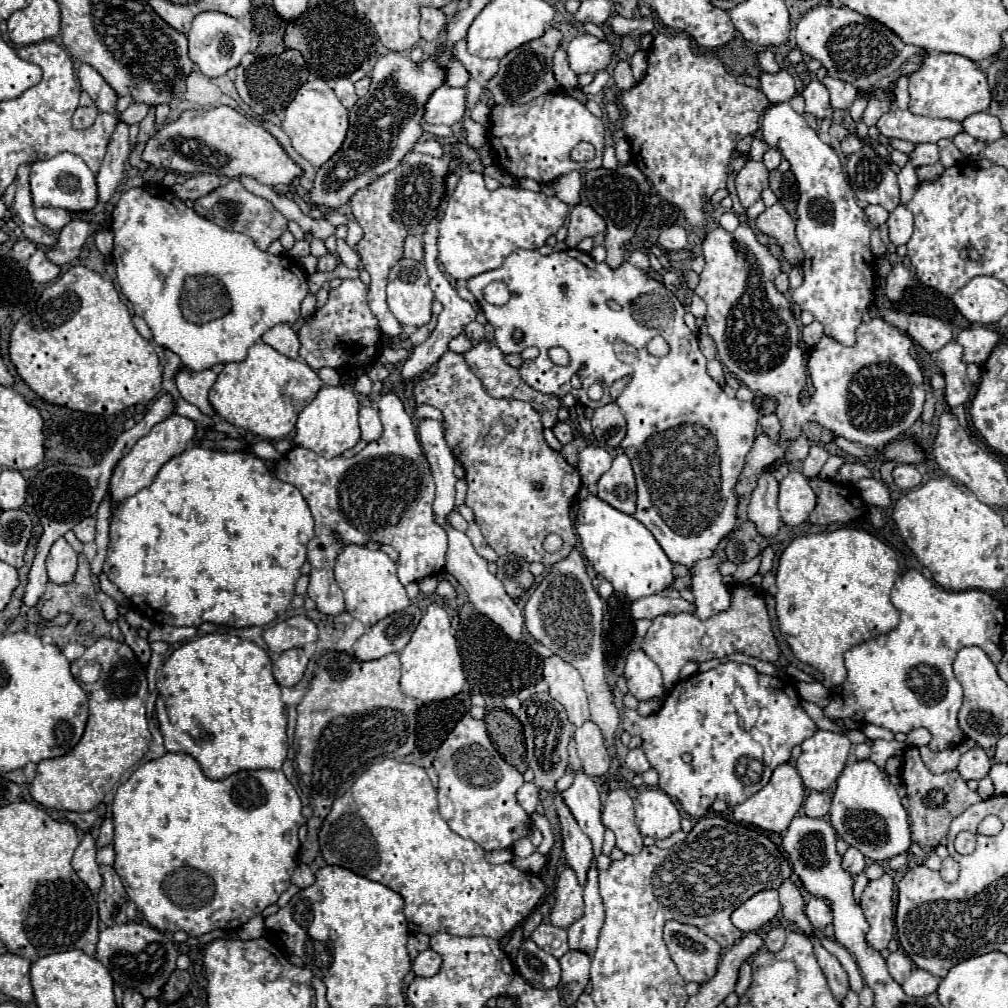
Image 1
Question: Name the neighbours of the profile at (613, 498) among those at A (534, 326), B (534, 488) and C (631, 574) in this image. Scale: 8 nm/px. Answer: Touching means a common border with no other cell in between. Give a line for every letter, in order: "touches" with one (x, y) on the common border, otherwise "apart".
A: touches (634, 478)
B: apart
C: touches (611, 505)

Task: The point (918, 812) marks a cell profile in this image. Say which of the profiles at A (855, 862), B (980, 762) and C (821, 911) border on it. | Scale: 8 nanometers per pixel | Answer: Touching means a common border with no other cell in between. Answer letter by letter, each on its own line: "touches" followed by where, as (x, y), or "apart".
A: apart
B: touches (961, 775)
C: apart

